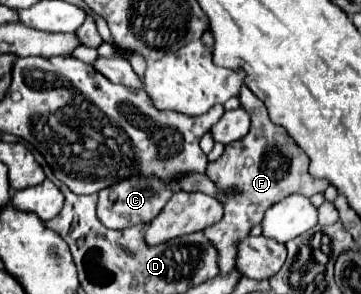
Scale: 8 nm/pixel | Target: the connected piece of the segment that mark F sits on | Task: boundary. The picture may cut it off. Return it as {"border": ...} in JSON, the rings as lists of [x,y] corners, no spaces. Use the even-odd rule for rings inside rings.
{"border":[[[249,87],[241,89],[241,107],[251,115],[251,129],[245,137],[229,143],[219,157],[219,161],[213,161],[207,165],[207,175],[213,177],[217,187],[221,189],[235,189],[235,197],[219,197],[225,207],[225,215],[215,225],[207,227],[207,239],[215,241],[219,245],[219,267],[221,273],[229,273],[235,267],[235,247],[241,239],[245,239],[251,231],[251,227],[261,225],[261,219],[265,211],[275,205],[277,201],[285,199],[287,195],[301,193],[305,197],[311,197],[313,193],[325,191],[329,187],[327,179],[315,179],[311,177],[309,169],[309,157],[303,153],[299,145],[287,135],[287,131],[281,125],[275,125],[269,119],[267,107],[259,97],[251,93]]]}

